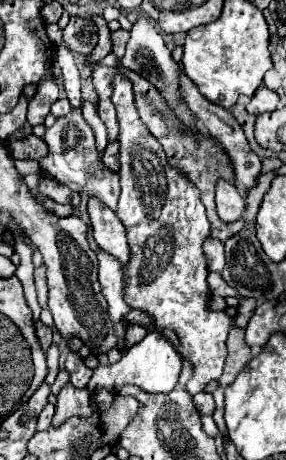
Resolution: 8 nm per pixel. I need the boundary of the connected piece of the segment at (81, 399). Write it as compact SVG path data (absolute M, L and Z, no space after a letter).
M70 383L58 393L58 403L56 403L56 415L52 421L52 427L60 427L66 419L70 417L82 417L88 419L92 415L90 409L90 393L88 389L80 391L72 387Z

